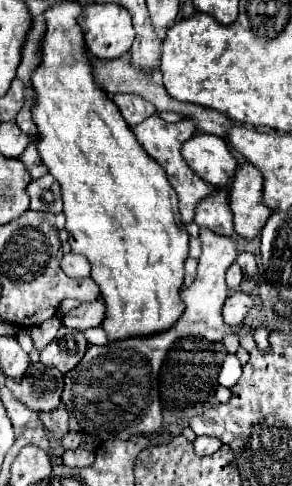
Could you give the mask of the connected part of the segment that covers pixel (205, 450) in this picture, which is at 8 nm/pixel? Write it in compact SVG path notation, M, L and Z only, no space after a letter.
M197 436L193 446L195 446L195 452L199 456L209 456L221 448L221 442L217 438L211 438L211 436Z

